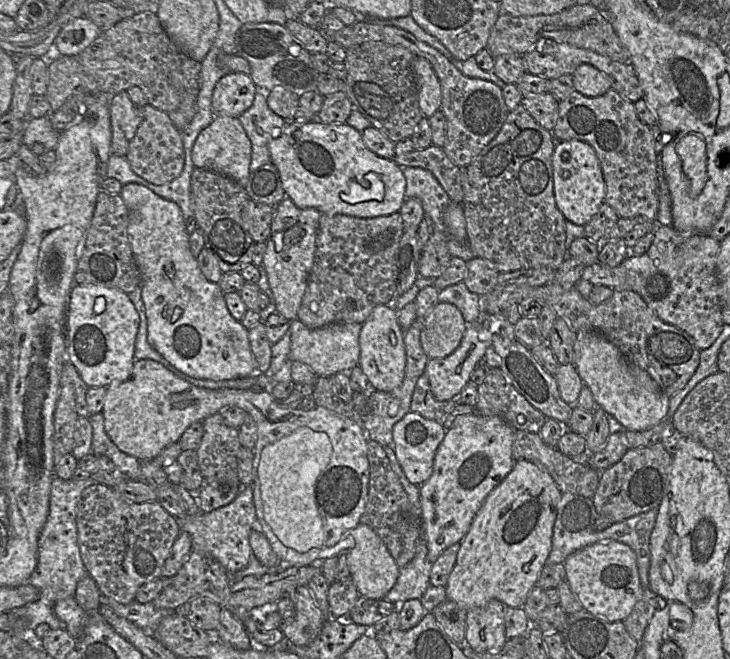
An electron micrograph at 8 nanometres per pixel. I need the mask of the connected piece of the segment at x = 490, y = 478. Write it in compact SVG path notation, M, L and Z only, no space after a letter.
M481 413L459 416L446 430L434 457L433 473L419 486L431 562L434 563L448 547L461 543L487 496L513 469L514 433L515 430L501 418Z

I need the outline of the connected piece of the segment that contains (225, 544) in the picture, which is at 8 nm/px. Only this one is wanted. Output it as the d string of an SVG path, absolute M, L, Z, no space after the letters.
M242 485L237 497L229 504L215 509L210 513L200 512L179 518L180 531L187 532L192 540L192 550L205 557L217 560L229 573L235 573L245 568L253 554L250 545L250 534L253 523L257 521L253 501L252 485Z

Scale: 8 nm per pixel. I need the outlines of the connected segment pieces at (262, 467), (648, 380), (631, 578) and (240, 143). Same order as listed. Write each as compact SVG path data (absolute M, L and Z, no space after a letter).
M308 427L298 428L262 451L258 473L265 521L283 545L297 552L305 553L324 543L323 522L316 502L316 483L331 455L328 435Z
M592 330L577 331L573 364L583 383L591 390L597 406L614 416L627 430L644 431L667 418L670 397L646 371L630 363L620 350L602 334Z
M597 542L571 554L563 563L566 581L583 609L607 622L624 621L642 595L637 558L626 544Z
M215 116L209 126L199 133L192 148L192 161L194 167L220 173L245 188L250 176L251 151L251 142L239 118Z

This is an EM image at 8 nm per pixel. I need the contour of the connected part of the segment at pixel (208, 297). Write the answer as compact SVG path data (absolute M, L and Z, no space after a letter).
M138 183L123 185L120 196L129 210L128 239L141 275L149 344L175 368L196 379L223 381L262 373L251 351L248 330L230 314L220 285L206 279L191 252L179 206Z

